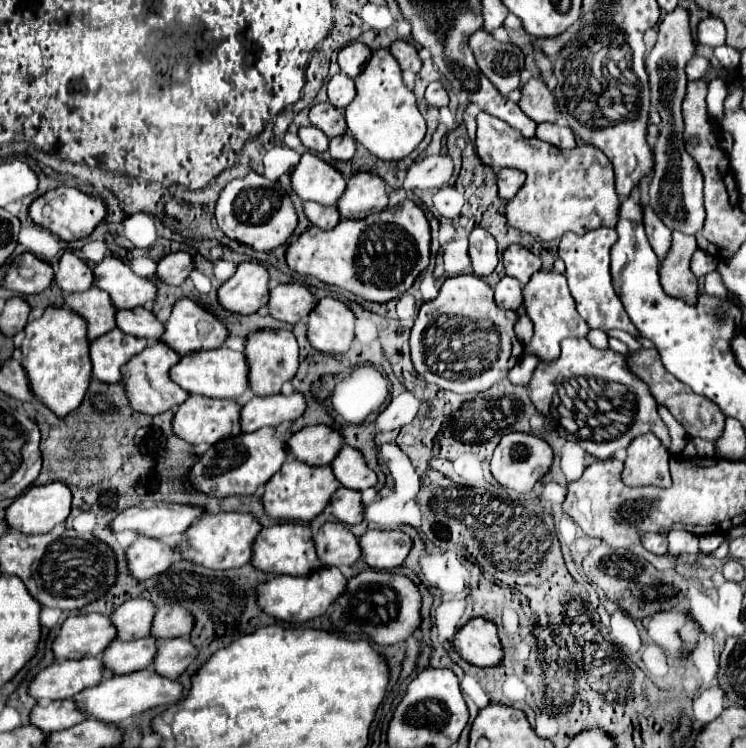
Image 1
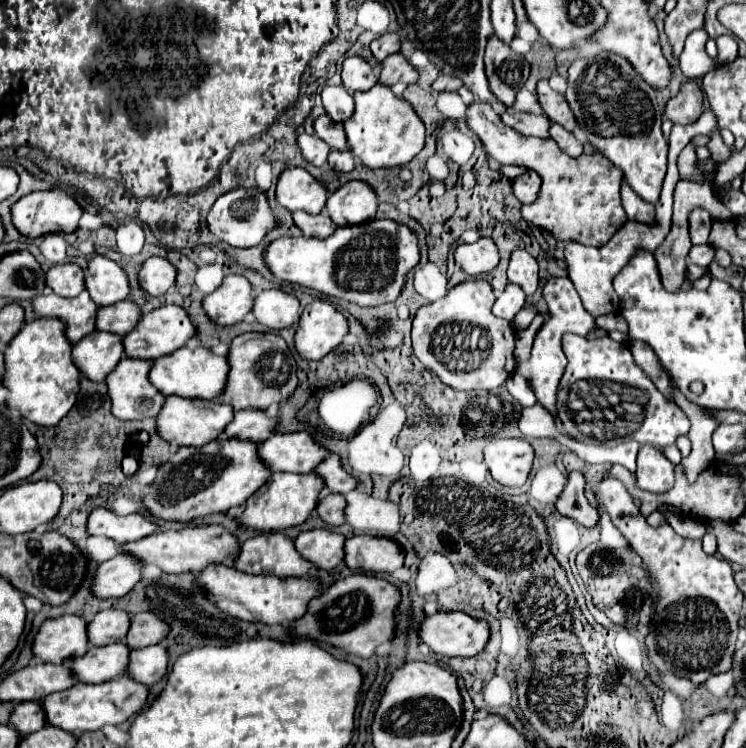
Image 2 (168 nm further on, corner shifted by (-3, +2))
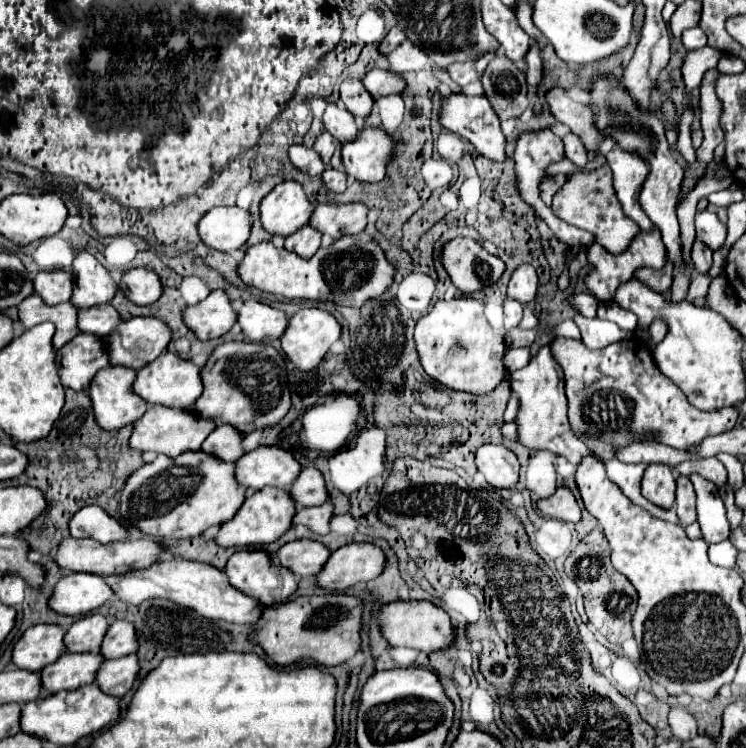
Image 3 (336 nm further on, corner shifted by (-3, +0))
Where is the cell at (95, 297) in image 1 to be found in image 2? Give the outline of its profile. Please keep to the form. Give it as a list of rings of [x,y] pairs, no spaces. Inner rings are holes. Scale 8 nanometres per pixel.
[[[87,291],[71,299],[49,293],[37,295],[33,299],[33,313],[37,317],[61,319],[65,323],[65,335],[69,337],[71,343],[77,343],[95,329],[97,305],[89,299]]]

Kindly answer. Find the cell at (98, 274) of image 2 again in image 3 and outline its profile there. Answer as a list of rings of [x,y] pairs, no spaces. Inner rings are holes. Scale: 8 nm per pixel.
[[[79,251],[73,263],[75,287],[71,303],[79,309],[89,309],[101,303],[109,303],[117,293],[117,283],[109,275],[109,271],[97,261],[95,255],[87,251]]]

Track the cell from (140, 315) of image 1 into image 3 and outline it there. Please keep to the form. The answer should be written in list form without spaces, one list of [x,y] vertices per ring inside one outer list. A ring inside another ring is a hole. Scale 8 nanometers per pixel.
[[[95,305],[93,309],[79,309],[79,329],[85,333],[95,333],[101,339],[111,335],[121,323],[121,315],[113,305]]]

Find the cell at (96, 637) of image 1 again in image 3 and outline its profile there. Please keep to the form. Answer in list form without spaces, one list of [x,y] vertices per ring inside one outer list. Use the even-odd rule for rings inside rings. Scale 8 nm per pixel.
[[[55,623],[29,627],[13,649],[13,665],[29,671],[41,671],[67,651],[65,629]]]

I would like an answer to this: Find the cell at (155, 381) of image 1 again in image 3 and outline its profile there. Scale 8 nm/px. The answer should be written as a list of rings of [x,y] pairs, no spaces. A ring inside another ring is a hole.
[[[111,365],[107,369],[101,369],[101,373],[97,373],[97,377],[93,379],[93,385],[89,387],[89,395],[93,401],[97,423],[103,429],[109,429],[109,431],[121,429],[125,425],[133,425],[135,421],[139,421],[145,415],[149,403],[133,393],[135,377],[137,377],[137,371],[127,369],[123,365]]]

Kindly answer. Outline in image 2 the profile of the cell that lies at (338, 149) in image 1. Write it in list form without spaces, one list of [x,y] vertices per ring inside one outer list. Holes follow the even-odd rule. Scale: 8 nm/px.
[[[331,151],[329,153],[329,167],[337,173],[347,173],[355,167],[355,159],[351,151]]]

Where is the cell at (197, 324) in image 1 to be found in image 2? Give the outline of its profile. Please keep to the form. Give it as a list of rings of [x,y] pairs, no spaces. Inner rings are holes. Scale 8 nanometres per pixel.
[[[165,305],[143,315],[137,327],[123,335],[123,349],[129,359],[157,359],[161,355],[169,355],[169,351],[183,347],[193,335],[195,335],[195,327],[189,315],[177,305]]]

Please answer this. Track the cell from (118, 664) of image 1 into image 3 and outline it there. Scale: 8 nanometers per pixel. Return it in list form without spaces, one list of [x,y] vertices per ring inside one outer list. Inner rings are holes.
[[[63,653],[41,671],[41,683],[49,693],[91,685],[103,661],[99,653]]]

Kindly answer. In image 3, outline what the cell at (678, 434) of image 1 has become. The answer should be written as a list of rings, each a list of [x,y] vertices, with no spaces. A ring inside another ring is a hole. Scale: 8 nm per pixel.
[[[691,473],[689,479],[697,491],[697,519],[701,523],[703,539],[707,543],[719,543],[729,537],[729,523],[725,517],[725,505],[719,497],[717,487],[711,481],[705,481],[697,473]]]

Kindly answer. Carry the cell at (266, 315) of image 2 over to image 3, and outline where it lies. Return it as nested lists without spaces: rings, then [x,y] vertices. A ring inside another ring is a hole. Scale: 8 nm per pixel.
[[[245,301],[237,313],[237,321],[251,341],[275,341],[287,329],[285,311],[259,301]]]

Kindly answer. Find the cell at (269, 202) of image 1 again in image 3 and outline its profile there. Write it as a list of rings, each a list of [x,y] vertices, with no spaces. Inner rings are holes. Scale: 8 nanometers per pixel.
[[[213,207],[199,221],[201,239],[217,251],[237,251],[251,235],[251,213],[233,207]]]

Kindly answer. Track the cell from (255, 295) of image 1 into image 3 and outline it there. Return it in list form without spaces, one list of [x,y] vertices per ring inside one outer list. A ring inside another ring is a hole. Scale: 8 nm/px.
[[[215,289],[205,301],[187,307],[183,317],[189,329],[193,329],[193,333],[197,333],[197,339],[201,341],[225,335],[237,321],[237,313],[231,307],[231,299],[223,289]]]

